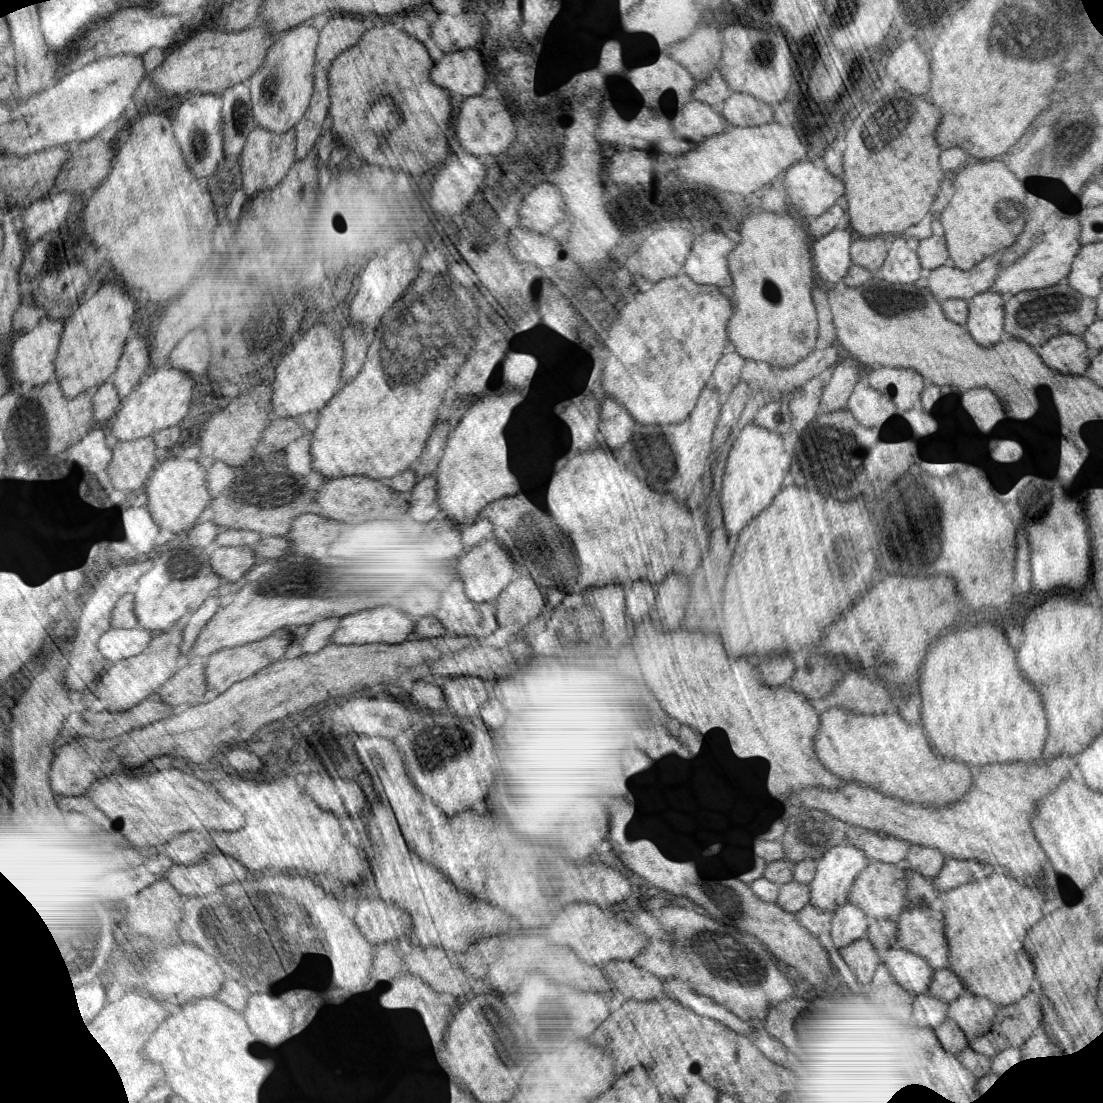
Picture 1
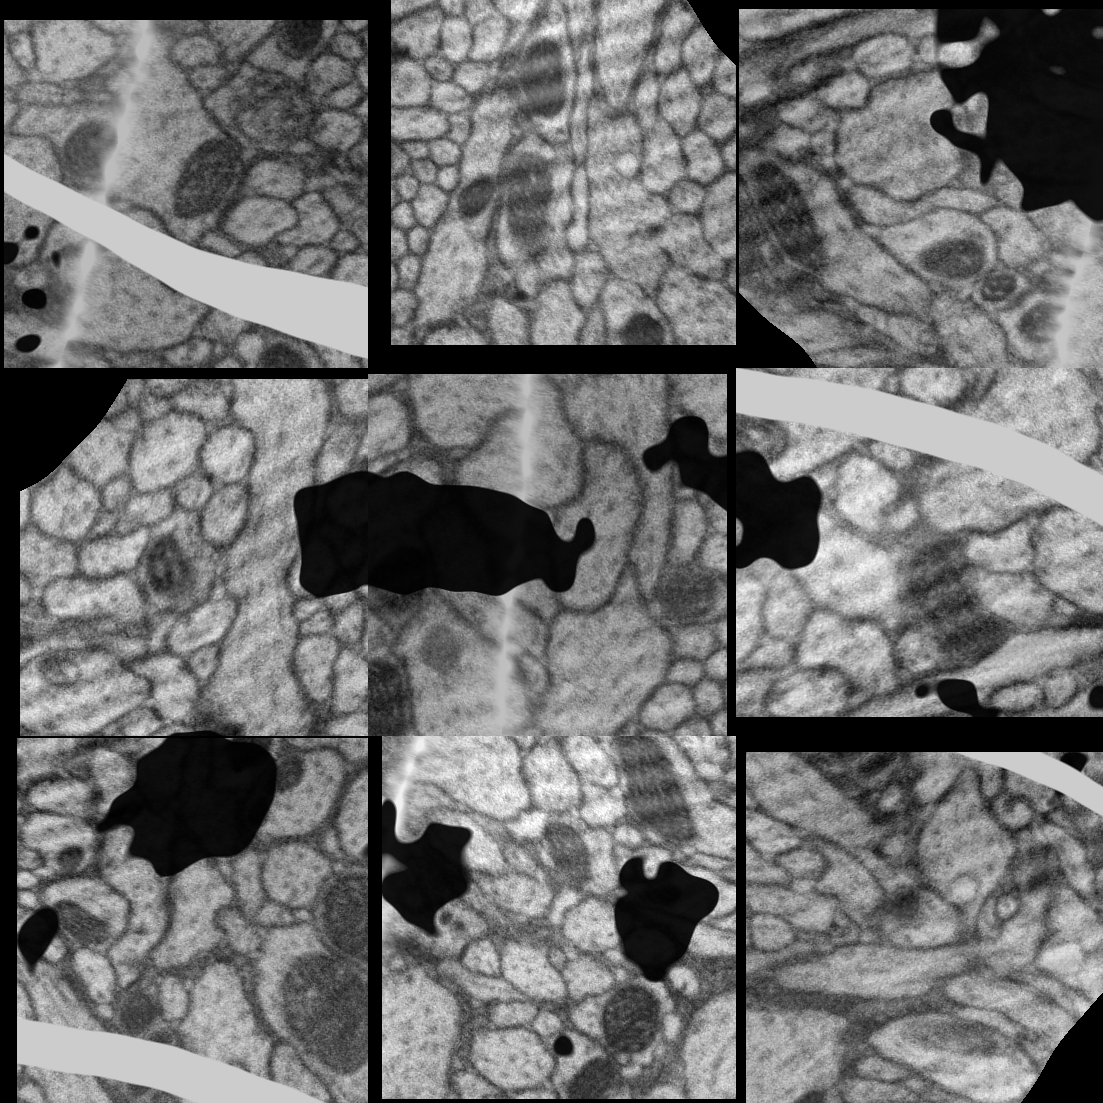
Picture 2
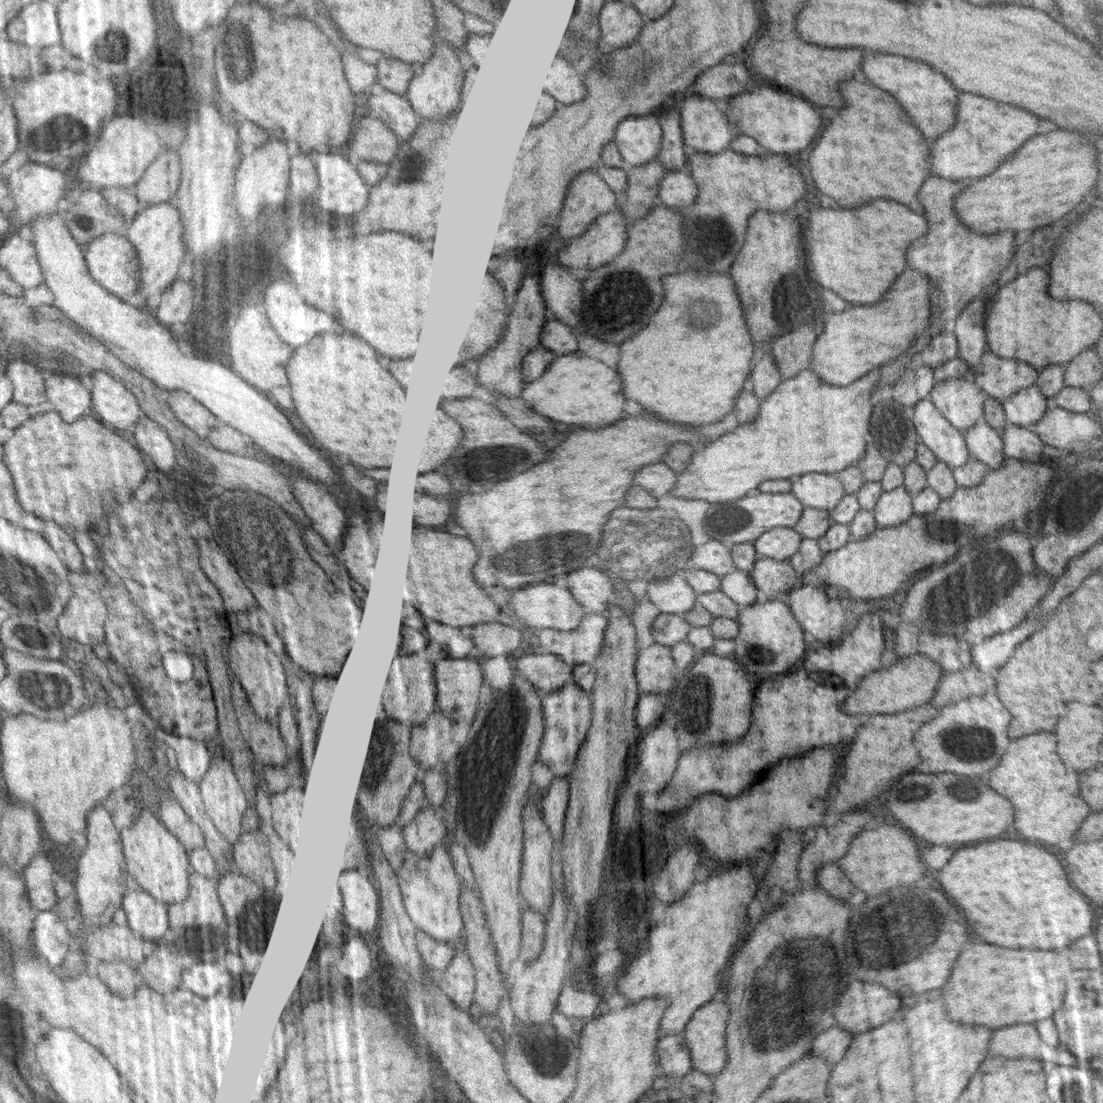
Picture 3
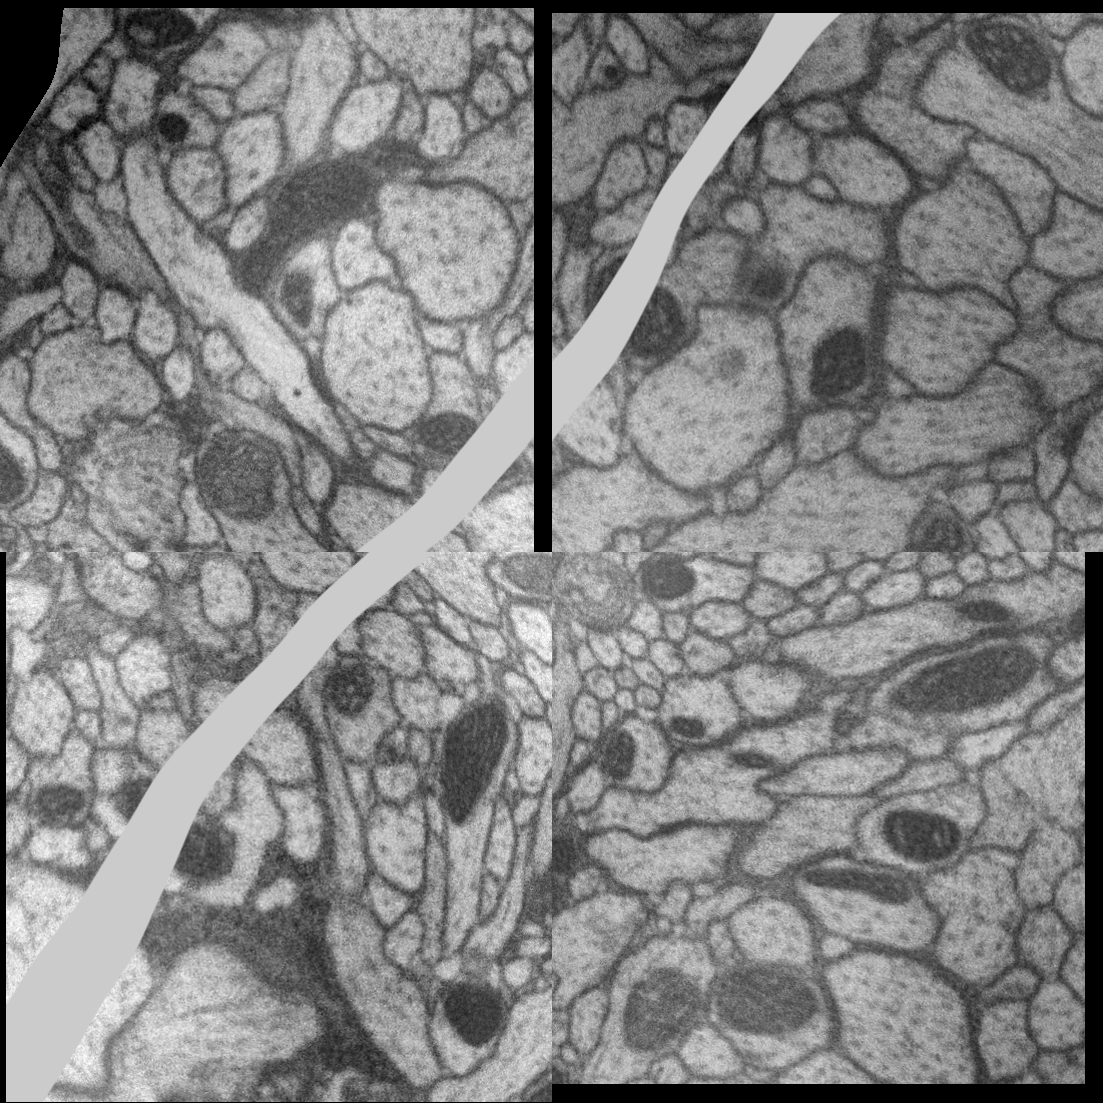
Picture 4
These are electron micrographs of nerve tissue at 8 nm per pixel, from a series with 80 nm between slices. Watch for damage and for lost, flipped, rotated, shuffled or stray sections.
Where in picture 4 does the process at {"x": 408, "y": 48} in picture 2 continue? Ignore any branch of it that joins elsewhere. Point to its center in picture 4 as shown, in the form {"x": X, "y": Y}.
{"x": 1075, "y": 511}

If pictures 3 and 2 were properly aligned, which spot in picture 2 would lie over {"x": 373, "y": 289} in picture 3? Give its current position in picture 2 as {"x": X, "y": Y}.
{"x": 1031, "y": 423}

